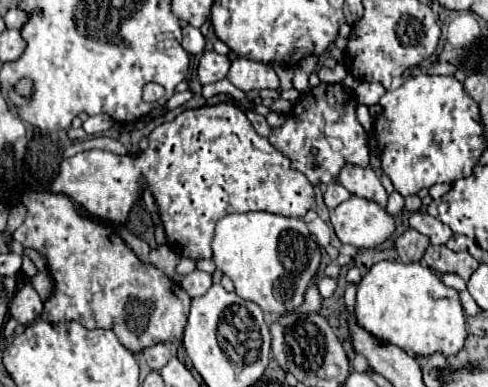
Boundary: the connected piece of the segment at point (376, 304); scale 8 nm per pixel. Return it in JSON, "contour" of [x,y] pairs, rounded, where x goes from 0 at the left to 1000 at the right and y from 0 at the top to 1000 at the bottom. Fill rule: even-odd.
{"contour":[[[768,680],[732,736],[727,819],[744,850],[781,881],[797,881],[850,922],[875,922],[891,907],[932,917],[957,876],[941,757],[916,742],[895,700],[863,680]]]}

